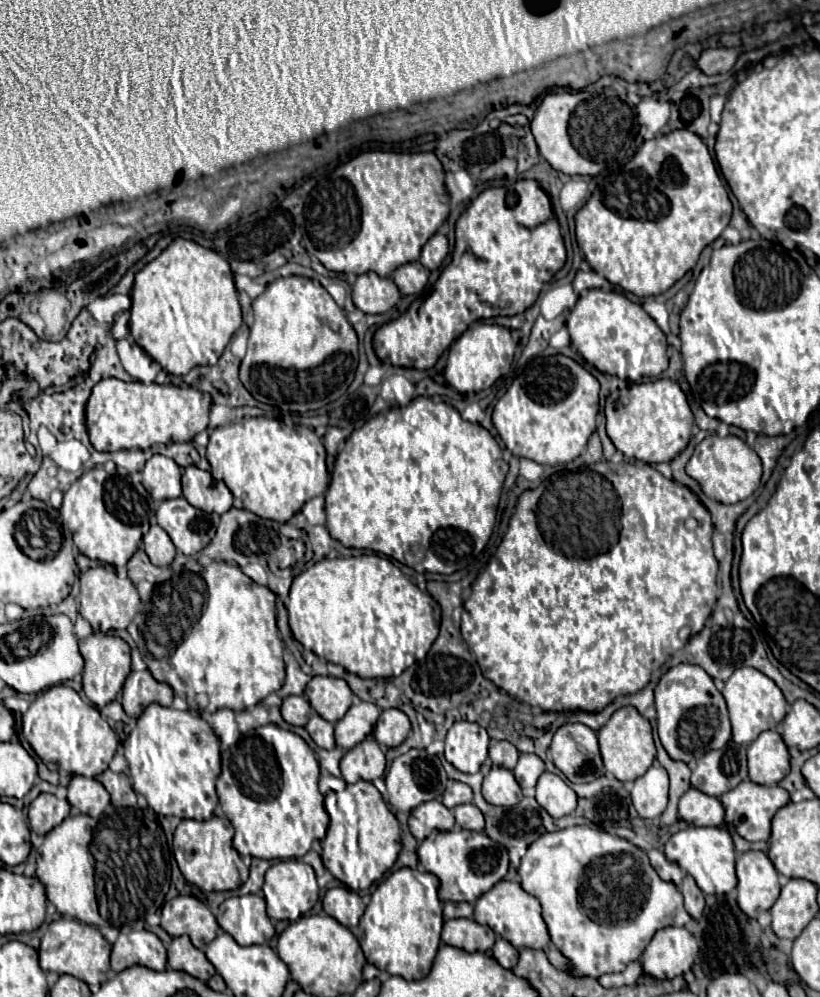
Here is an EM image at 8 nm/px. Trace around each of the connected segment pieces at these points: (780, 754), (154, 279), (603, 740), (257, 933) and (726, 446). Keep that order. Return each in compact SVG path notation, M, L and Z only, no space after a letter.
M777 730L761 732L747 748L749 778L757 784L779 784L789 772L789 752Z
M175 238L155 260L143 266L135 274L131 290L131 336L133 340L155 360L163 370L185 376L195 366L217 364L229 338L241 326L241 306L239 294L233 282L233 272L229 262L215 250L203 248L193 240Z
M623 706L615 710L615 714L603 724L597 732L599 746L601 746L601 756L605 762L605 768L621 782L625 780L637 780L639 776L645 774L645 770L653 764L655 760L655 744L651 736L651 724L647 718L643 718L637 708L633 706Z
M255 894L227 898L219 906L217 922L241 946L267 944L275 934L265 912L265 900Z
M715 434L707 436L701 444L695 446L695 452L687 462L685 470L691 478L695 478L701 484L709 498L715 498L717 502L723 504L735 504L749 498L759 488L763 474L759 456L741 438L737 436L721 438Z

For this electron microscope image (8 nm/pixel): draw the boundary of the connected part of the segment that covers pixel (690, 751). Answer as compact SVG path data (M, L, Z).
M677 664L675 668L669 668L655 688L655 708L661 744L673 760L695 764L705 752L723 748L731 738L725 698L701 666Z

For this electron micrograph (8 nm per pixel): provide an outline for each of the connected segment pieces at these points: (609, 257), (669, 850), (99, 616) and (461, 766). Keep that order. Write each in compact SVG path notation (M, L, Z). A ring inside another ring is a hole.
M673 130L647 140L621 168L619 176L597 188L575 214L575 236L591 268L635 296L657 296L683 278L699 260L701 250L717 240L731 218L731 200L703 140L689 130Z
M689 826L685 830L679 830L667 840L665 856L677 862L685 872L689 872L705 894L727 894L737 886L735 846L731 834L725 828Z
M95 566L81 574L81 594L79 594L79 614L93 626L95 634L107 634L109 630L123 630L131 624L139 612L141 600L137 588L129 578L119 578L111 566Z
M455 722L445 738L445 758L461 772L475 774L487 758L489 736L473 722Z

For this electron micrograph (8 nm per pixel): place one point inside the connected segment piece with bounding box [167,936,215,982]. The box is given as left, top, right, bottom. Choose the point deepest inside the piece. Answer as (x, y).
(183, 956)

